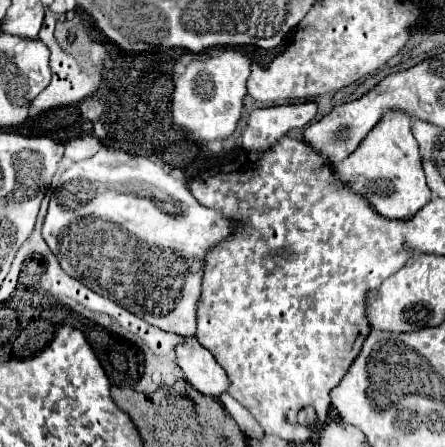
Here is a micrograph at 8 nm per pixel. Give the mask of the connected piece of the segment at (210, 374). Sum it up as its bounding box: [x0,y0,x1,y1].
[176,338,228,396]

